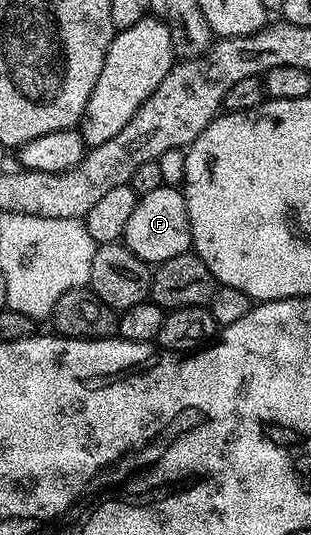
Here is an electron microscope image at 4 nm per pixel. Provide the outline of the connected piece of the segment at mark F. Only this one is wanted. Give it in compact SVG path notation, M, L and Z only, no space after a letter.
M162 186L139 196L134 205L134 213L130 213L126 221L122 242L130 249L130 253L149 265L170 261L170 257L189 254L192 234L183 190L179 186Z

